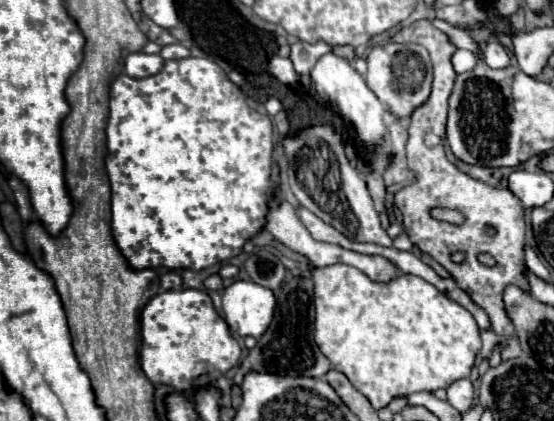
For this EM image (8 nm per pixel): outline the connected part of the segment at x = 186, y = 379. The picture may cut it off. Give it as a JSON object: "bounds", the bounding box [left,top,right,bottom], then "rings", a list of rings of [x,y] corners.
{"bounds":[140,290,240,392],"rings":[[[168,290],[154,296],[146,308],[142,310],[142,348],[140,348],[140,362],[142,370],[152,384],[166,384],[174,390],[194,392],[208,384],[214,384],[222,374],[234,368],[240,360],[240,346],[232,338],[228,324],[218,316],[214,304],[206,292],[200,290]]]}

